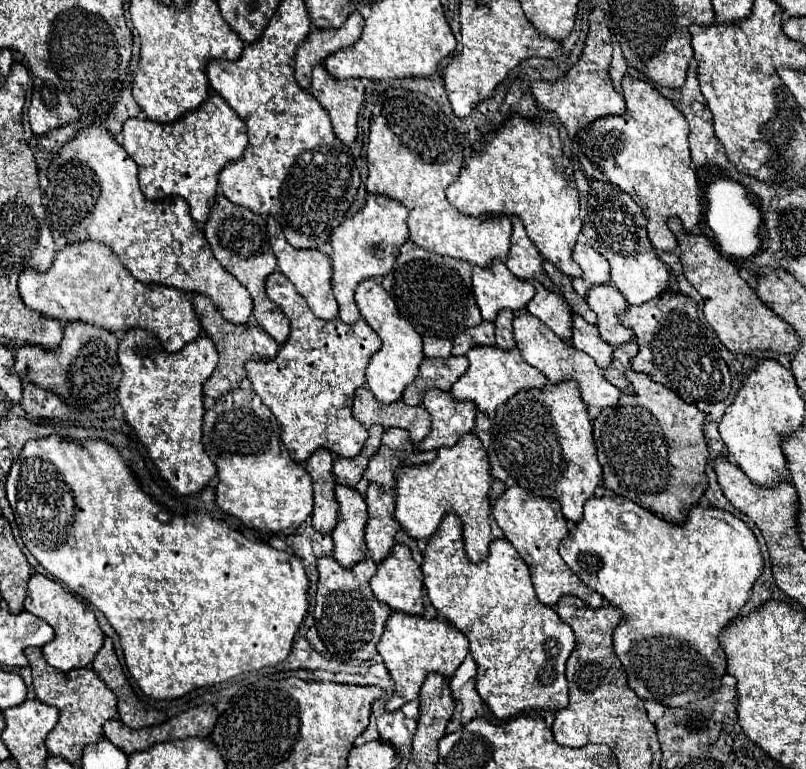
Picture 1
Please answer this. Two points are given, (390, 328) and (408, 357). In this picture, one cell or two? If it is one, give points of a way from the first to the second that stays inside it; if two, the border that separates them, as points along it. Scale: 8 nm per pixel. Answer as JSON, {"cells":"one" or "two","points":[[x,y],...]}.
{"cells":"one","points":[[396,344]]}

